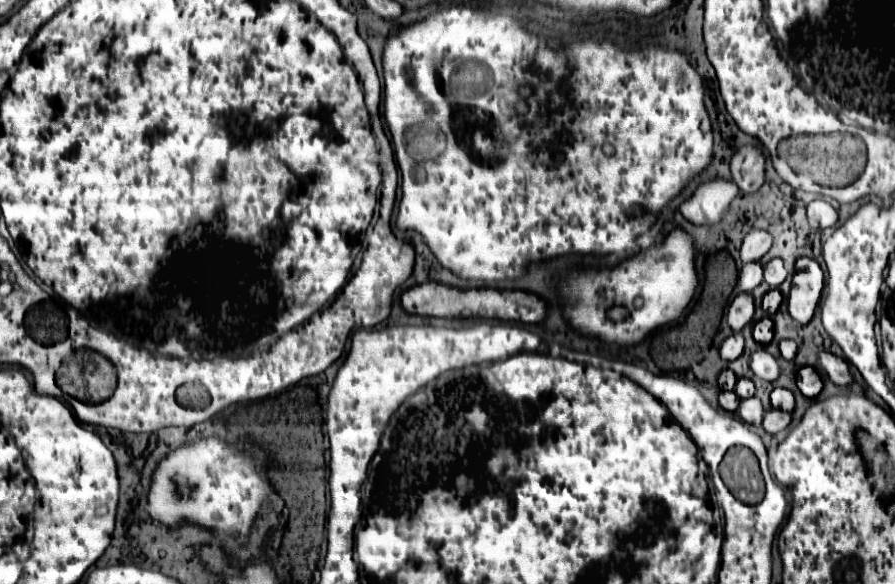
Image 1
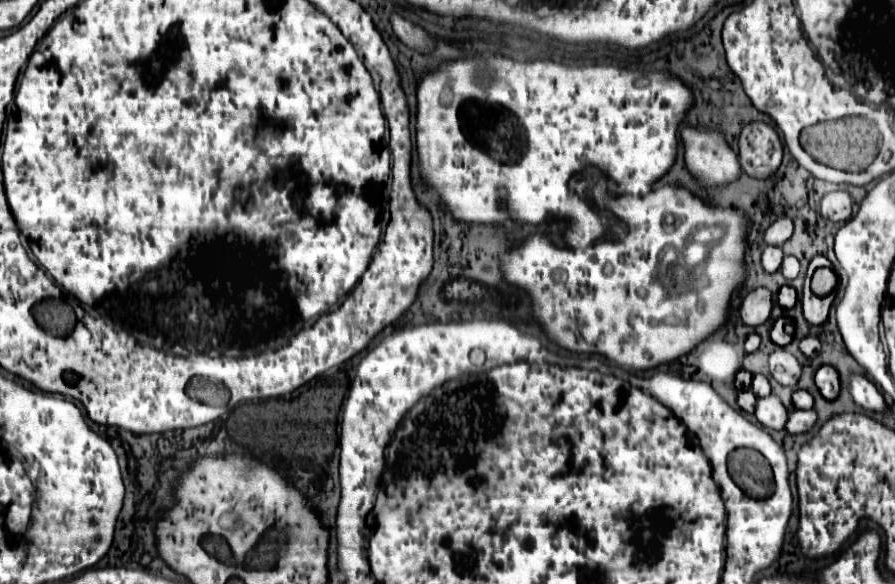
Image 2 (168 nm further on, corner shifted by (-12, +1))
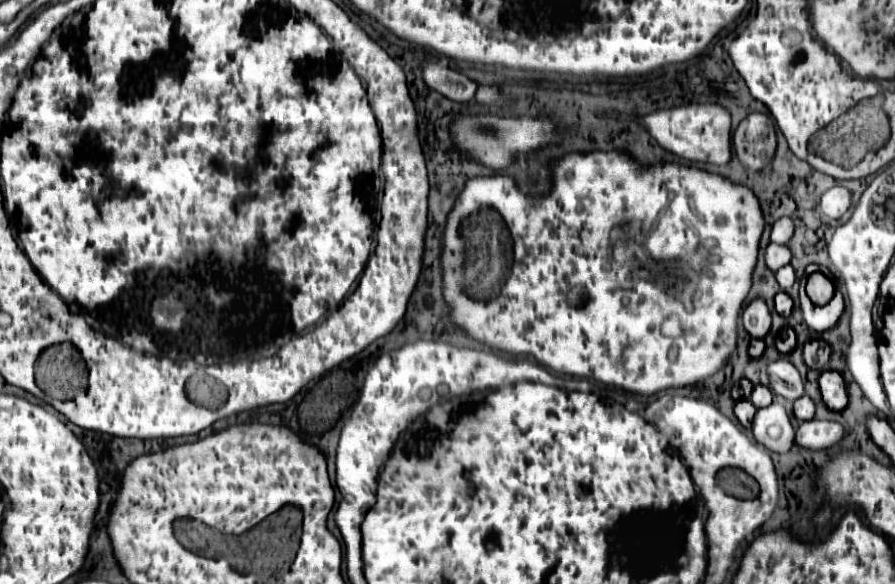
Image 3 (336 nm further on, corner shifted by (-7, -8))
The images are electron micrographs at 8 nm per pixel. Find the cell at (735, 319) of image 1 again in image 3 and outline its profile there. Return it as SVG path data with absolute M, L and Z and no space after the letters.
M754 299L750 305L744 307L742 313L742 323L744 329L752 335L752 337L764 337L770 329L770 311L764 303L764 299Z

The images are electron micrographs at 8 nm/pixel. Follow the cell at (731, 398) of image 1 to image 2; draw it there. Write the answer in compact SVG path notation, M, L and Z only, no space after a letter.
M743 390L743 392L739 392L739 406L747 412L747 414L753 414L753 410L755 410L755 402L757 402L757 398L755 398L755 394L751 392L751 390Z

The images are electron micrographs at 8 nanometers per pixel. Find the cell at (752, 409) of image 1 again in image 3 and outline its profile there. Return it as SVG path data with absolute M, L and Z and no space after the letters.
M772 403L756 411L752 433L760 445L774 453L786 453L794 443L794 427L780 403Z

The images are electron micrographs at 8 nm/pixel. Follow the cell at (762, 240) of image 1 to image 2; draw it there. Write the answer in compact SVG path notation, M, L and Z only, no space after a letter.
M777 218L765 232L765 244L783 244L793 234L791 218Z

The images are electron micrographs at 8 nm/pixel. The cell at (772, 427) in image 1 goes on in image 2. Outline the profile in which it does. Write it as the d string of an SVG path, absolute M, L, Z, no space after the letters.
M795 410L789 416L789 422L785 426L785 430L789 434L803 434L809 432L817 422L817 412L815 410Z

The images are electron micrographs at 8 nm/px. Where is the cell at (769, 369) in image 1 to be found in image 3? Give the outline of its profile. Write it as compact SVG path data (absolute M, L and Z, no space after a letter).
M778 359L778 361L770 363L768 365L768 377L770 377L770 389L788 401L796 401L798 397L804 395L802 377L790 361Z

